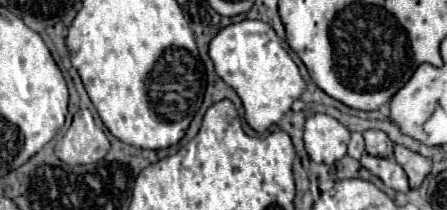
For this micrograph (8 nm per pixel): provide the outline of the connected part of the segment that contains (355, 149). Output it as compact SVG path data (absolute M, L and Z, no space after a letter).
M352 132L352 140L348 144L348 154L358 160L362 156L362 152L364 152L364 138L360 132Z

